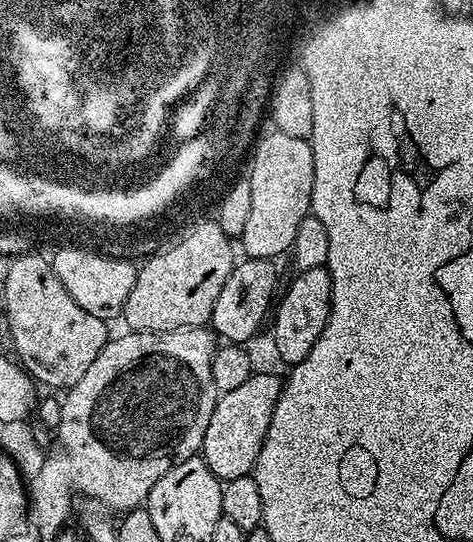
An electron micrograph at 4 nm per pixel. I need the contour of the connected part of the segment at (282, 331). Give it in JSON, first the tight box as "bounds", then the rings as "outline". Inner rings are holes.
{"bounds":[272,267,332,365],"outline":[[[325,267],[298,271],[295,276],[295,279],[287,285],[286,292],[285,287],[281,292],[272,315],[272,323],[274,319],[272,333],[276,337],[282,362],[286,365],[304,361],[304,357],[312,351],[312,345],[316,345],[320,333],[324,333],[324,325],[328,325],[332,301],[332,281]]]}

